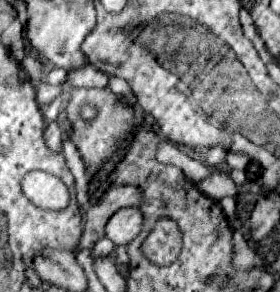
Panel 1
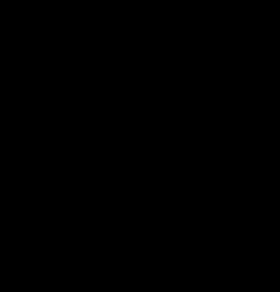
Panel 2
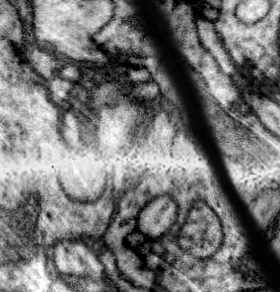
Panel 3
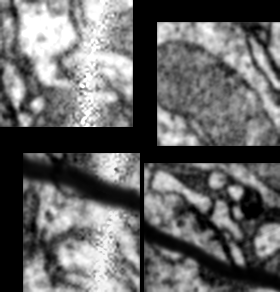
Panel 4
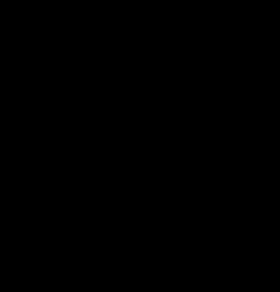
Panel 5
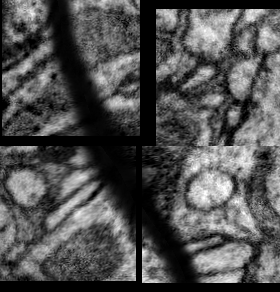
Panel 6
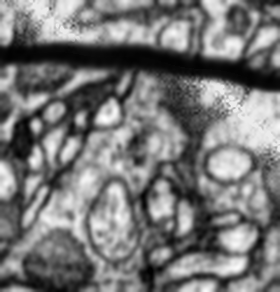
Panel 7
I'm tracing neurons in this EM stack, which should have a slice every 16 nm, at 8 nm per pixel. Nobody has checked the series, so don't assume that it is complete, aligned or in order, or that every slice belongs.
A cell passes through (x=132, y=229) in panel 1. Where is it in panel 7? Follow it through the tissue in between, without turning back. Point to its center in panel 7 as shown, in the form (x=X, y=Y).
(x=162, y=200)

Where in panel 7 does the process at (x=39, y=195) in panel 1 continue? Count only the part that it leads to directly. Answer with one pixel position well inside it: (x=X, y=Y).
(x=228, y=165)

